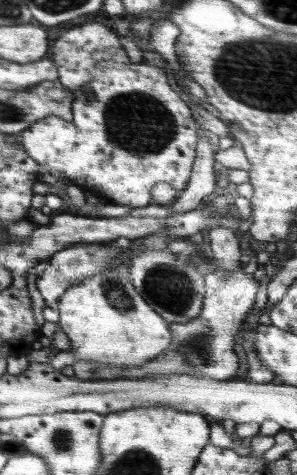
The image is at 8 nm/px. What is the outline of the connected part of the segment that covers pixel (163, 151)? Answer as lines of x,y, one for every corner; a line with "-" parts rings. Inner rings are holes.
97,22
65,30
57,42
51,42
49,55
59,66
58,82
73,89
76,102
73,103
73,120
48,116
21,133
28,155
37,160
43,170
61,172
83,192
97,192
111,204
123,204
131,208
149,206
151,189
157,182
167,182
179,192
188,186
198,154
194,118
191,118
187,104
169,86
172,79
167,76
168,71
147,60
132,63
117,33
-
85,85
91,88
91,95
85,95
81,89

